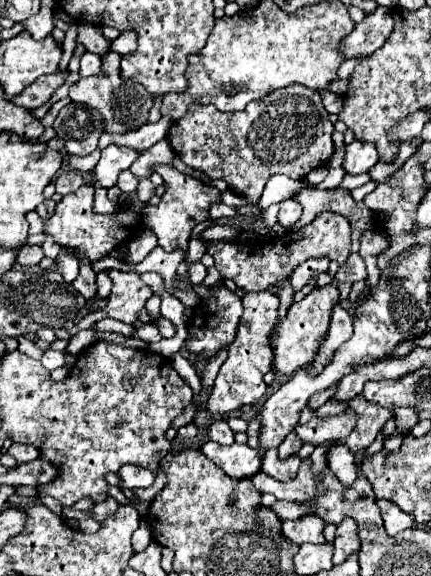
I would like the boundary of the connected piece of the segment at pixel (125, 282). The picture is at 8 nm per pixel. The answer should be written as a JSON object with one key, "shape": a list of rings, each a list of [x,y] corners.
{"shape":[[[110,270],[112,280],[112,294],[104,308],[94,310],[88,314],[82,324],[76,324],[68,332],[72,336],[83,329],[91,328],[94,322],[102,318],[116,318],[126,324],[134,324],[138,320],[140,310],[144,308],[146,300],[152,296],[152,288],[140,280],[136,272],[122,272],[122,270]]]}

